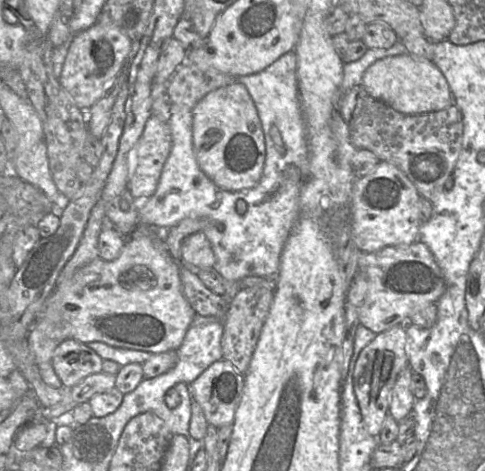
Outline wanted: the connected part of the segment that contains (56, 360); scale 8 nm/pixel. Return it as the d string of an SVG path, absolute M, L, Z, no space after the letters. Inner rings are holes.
M69 338L57 344L50 362L63 387L69 388L91 374L102 372L103 359L88 344Z

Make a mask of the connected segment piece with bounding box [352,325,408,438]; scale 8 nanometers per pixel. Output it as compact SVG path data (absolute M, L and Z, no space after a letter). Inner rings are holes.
M397 325L379 333L359 353L353 369L353 390L367 431L377 438L388 415L390 397L399 373L408 366L405 326Z

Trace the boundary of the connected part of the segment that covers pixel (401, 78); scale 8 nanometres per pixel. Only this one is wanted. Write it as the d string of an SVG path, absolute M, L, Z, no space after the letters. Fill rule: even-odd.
M408 53L388 56L371 64L362 76L361 85L369 96L407 115L439 111L453 104L448 82L434 62Z

